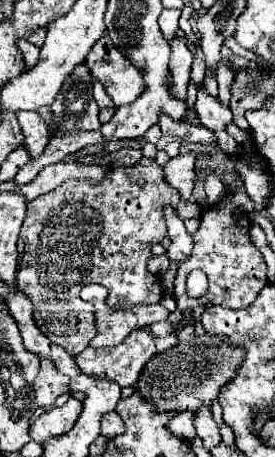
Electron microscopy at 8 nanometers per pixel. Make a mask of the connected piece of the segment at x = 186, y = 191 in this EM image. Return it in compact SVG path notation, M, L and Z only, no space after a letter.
M191 152L179 154L177 158L169 158L169 162L163 166L165 180L173 188L177 188L185 200L191 198L193 178L195 178L193 168L195 168L195 154L191 154Z

